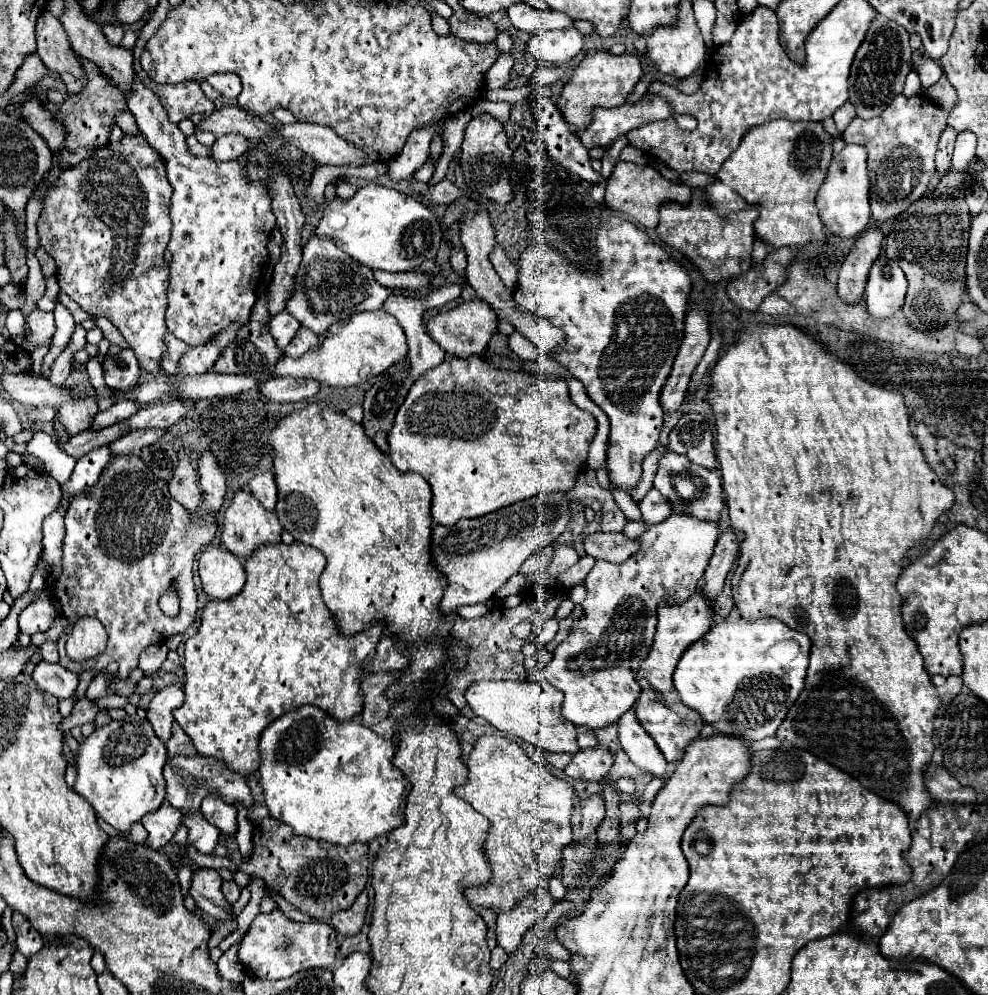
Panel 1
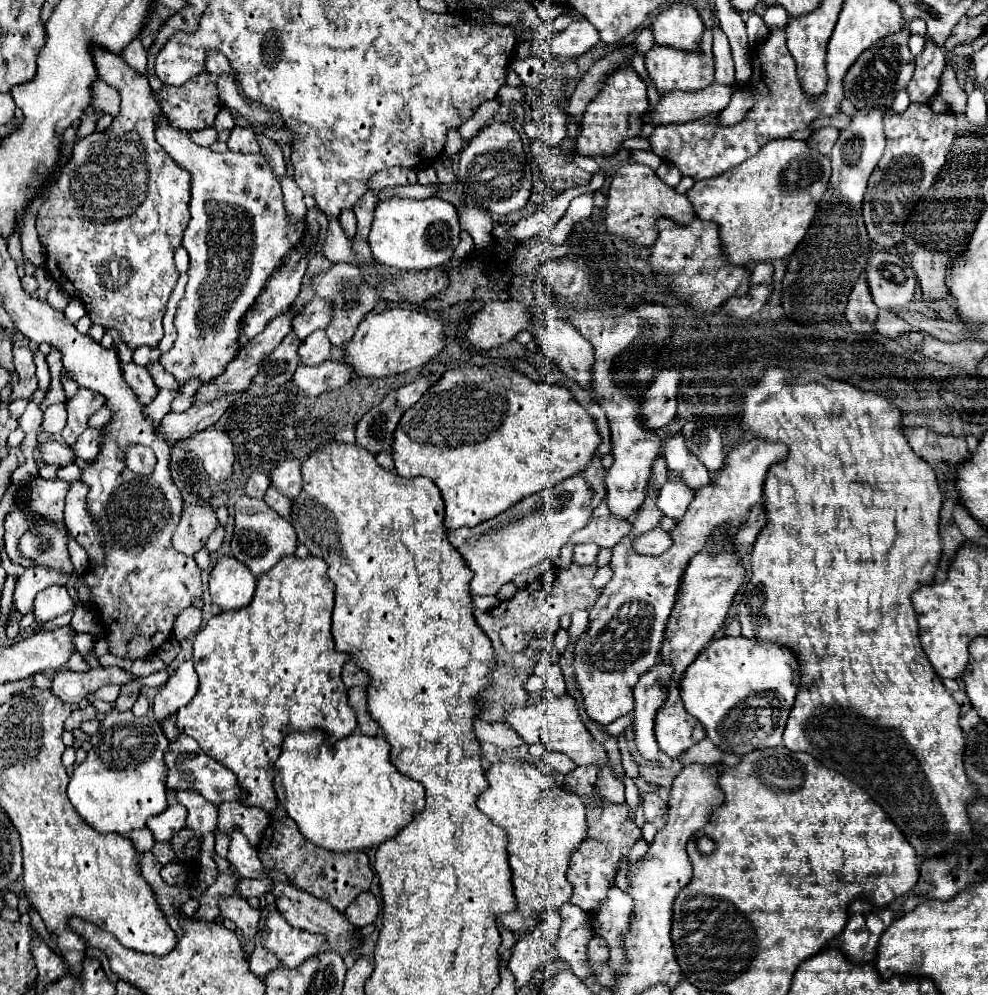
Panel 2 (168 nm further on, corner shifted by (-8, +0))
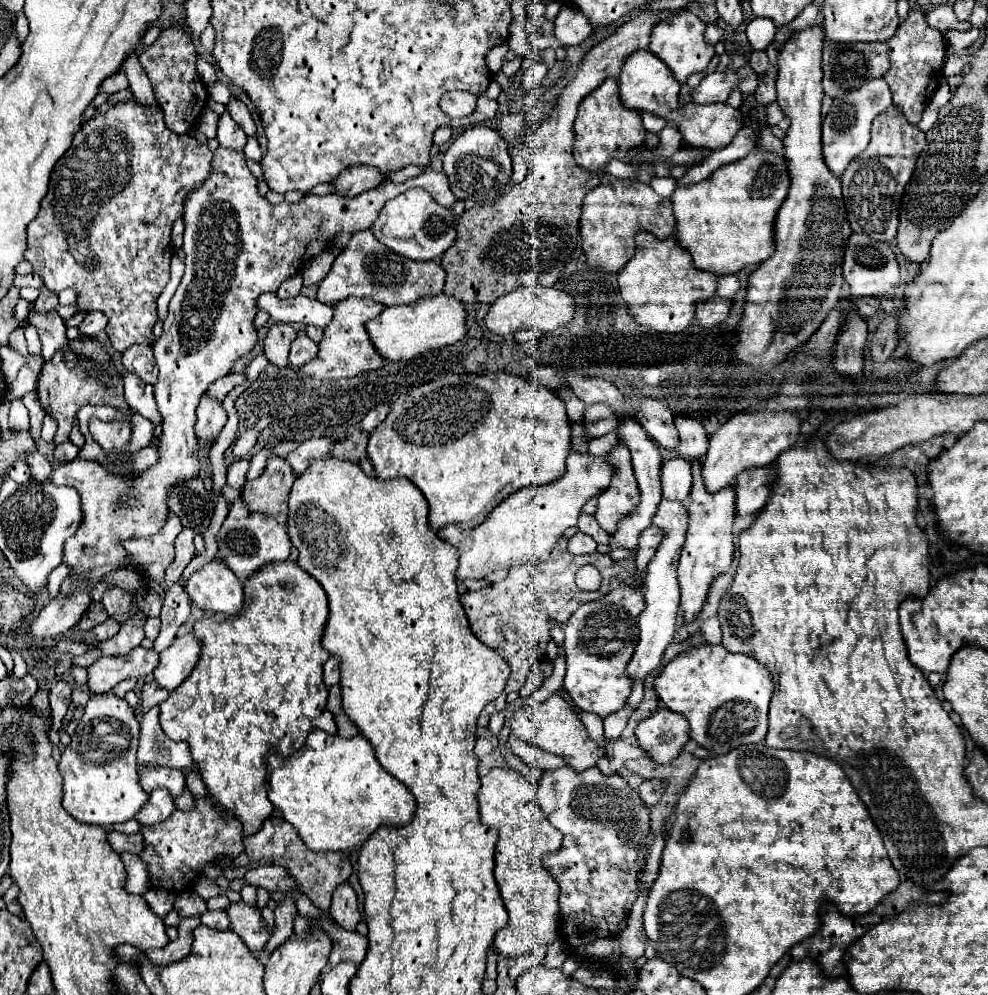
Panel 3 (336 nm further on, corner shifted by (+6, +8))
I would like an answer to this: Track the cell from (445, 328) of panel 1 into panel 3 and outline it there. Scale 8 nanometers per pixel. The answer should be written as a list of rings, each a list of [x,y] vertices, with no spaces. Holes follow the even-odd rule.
[[[521,287],[513,293],[507,293],[503,297],[499,297],[487,317],[485,317],[485,325],[489,331],[497,333],[497,335],[507,335],[507,333],[515,333],[521,329],[539,329],[539,331],[553,331],[559,329],[567,323],[571,323],[575,315],[575,301],[571,297],[571,293],[557,289],[557,287]]]

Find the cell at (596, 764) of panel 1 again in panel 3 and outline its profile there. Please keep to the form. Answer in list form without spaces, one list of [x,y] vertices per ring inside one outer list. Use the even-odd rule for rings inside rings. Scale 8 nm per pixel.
[[[561,767],[553,771],[545,771],[541,777],[541,783],[537,783],[537,797],[539,803],[551,821],[553,827],[557,827],[565,841],[557,853],[549,853],[547,859],[543,859],[543,867],[551,873],[551,877],[559,885],[559,915],[563,923],[563,935],[569,937],[569,957],[581,957],[585,955],[585,947],[591,945],[599,937],[617,937],[627,927],[627,915],[631,911],[631,905],[637,899],[637,873],[645,869],[647,863],[647,835],[651,833],[651,821],[649,821],[649,807],[641,801],[635,789],[627,785],[621,777],[615,785],[617,775],[603,775],[597,767],[589,767],[585,771],[575,771],[571,767]]]

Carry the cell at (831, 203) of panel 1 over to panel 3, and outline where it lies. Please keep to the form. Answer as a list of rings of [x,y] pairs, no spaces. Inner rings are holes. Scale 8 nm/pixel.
[[[881,77],[871,79],[871,81],[863,83],[861,87],[851,89],[845,95],[833,99],[831,111],[823,119],[823,155],[825,155],[825,163],[829,165],[829,169],[835,175],[841,175],[845,171],[845,167],[859,153],[865,151],[865,147],[869,145],[869,131],[871,131],[873,119],[879,113],[883,113],[891,103],[893,101],[891,101],[889,85]]]

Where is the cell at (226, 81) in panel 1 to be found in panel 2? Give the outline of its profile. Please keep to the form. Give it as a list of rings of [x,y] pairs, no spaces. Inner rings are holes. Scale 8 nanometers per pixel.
[[[215,51],[207,57],[207,71],[215,77],[221,77],[221,75],[231,75],[235,81],[237,81],[237,73],[235,69],[231,67],[231,63],[227,61],[227,57],[223,57],[223,53]]]

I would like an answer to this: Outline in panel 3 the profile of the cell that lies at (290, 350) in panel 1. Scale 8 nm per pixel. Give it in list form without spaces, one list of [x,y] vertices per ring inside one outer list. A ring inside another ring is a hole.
[[[299,331],[297,339],[291,345],[291,353],[289,353],[289,361],[293,367],[301,367],[305,363],[309,363],[311,359],[317,357],[317,345],[313,341],[309,341],[309,337],[305,337],[305,331]]]

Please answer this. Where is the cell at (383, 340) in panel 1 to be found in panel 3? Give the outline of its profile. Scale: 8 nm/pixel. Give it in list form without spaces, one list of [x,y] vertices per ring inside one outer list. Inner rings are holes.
[[[445,293],[421,297],[415,301],[415,305],[397,305],[387,307],[379,317],[369,321],[367,331],[373,339],[377,351],[389,359],[389,361],[409,361],[429,349],[443,347],[449,343],[457,343],[467,335],[467,311],[465,305],[449,297]]]

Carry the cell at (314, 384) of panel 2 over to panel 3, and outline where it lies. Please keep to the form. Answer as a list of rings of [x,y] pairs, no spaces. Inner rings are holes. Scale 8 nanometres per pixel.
[[[347,297],[339,301],[339,305],[333,307],[333,319],[325,327],[325,337],[319,345],[317,357],[309,361],[309,365],[303,365],[301,371],[305,375],[327,381],[327,379],[347,379],[347,377],[355,377],[355,375],[383,367],[387,361],[377,353],[365,329],[367,321],[377,317],[383,309],[385,309],[383,303],[377,303],[369,297]]]

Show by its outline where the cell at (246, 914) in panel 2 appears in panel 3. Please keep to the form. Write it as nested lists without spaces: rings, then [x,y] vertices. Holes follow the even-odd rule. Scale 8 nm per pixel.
[[[243,901],[233,903],[227,907],[229,919],[231,919],[231,929],[243,939],[243,943],[253,951],[259,953],[267,945],[271,933],[269,927],[257,907],[249,907]]]

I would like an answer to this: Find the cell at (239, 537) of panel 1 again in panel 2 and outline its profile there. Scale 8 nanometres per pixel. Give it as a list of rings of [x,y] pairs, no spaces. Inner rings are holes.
[[[243,495],[235,503],[235,533],[231,539],[231,553],[243,565],[251,569],[255,577],[267,573],[281,557],[293,555],[297,547],[297,535],[289,521],[279,517],[275,509],[271,509],[263,499]]]

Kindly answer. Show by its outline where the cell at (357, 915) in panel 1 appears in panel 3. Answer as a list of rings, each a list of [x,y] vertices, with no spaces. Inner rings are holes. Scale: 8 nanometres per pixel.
[[[343,883],[333,891],[333,903],[329,913],[335,917],[337,925],[341,925],[343,929],[347,931],[355,929],[361,915],[357,909],[357,895],[349,883]]]

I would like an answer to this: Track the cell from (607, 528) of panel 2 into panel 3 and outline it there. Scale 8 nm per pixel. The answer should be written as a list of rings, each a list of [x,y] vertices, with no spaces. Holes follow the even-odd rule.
[[[581,513],[581,517],[579,517],[579,523],[577,523],[577,527],[579,527],[579,531],[581,533],[587,533],[587,535],[591,535],[597,543],[607,543],[609,541],[609,535],[597,525],[597,519],[593,517],[593,515],[587,515],[587,513]]]

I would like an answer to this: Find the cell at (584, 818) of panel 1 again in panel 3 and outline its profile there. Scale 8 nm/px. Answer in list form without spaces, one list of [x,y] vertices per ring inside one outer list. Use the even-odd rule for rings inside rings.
[[[553,695],[549,697],[543,705],[531,709],[519,709],[515,711],[513,719],[511,719],[511,731],[517,733],[521,739],[553,753],[559,757],[565,757],[567,765],[573,767],[575,771],[585,771],[589,767],[595,767],[599,757],[605,755],[605,749],[599,747],[587,733],[585,725],[579,721],[579,717],[571,711],[571,707],[567,705],[567,701],[561,695]]]

